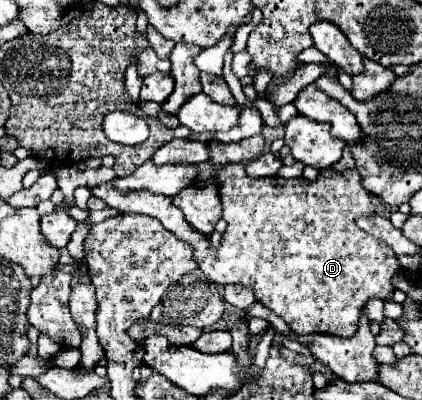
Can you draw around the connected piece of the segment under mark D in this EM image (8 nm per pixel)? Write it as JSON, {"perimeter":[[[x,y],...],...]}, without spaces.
{"perimeter":[[[235,163],[219,169],[215,181],[221,185],[219,195],[227,221],[225,241],[217,253],[213,253],[209,239],[191,229],[183,213],[165,195],[149,191],[119,193],[107,183],[93,187],[91,193],[121,213],[157,217],[195,249],[199,269],[209,281],[221,285],[241,283],[253,289],[255,299],[279,315],[297,337],[309,333],[351,337],[358,330],[359,317],[369,299],[391,301],[399,261],[391,247],[381,245],[355,223],[357,217],[375,215],[373,195],[361,185],[357,169],[343,173],[323,169],[317,181],[305,177],[253,179],[245,173],[245,165]]]}

